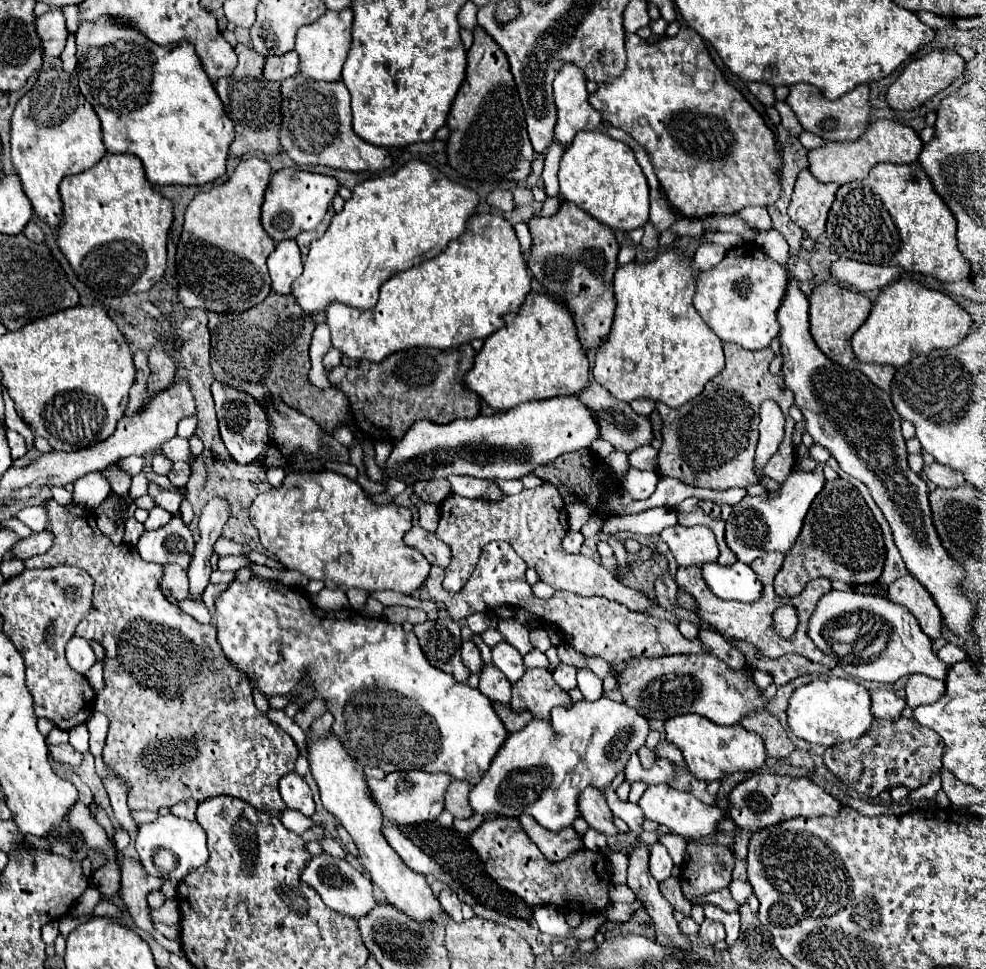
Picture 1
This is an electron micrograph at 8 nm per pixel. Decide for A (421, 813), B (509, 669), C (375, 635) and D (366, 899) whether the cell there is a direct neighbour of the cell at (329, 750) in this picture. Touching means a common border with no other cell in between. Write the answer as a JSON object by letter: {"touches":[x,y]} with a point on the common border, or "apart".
{"A":{"touches":[373,799]},"B":"apart","C":{"touches":[343,747]},"D":{"touches":[369,879]}}

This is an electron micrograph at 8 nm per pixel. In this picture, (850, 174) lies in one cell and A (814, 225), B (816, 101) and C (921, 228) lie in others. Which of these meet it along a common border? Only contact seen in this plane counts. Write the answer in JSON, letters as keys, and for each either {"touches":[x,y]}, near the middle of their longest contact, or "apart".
{"A":{"touches":[820,180]},"B":{"touches":[852,140]},"C":{"touches":[876,164]}}

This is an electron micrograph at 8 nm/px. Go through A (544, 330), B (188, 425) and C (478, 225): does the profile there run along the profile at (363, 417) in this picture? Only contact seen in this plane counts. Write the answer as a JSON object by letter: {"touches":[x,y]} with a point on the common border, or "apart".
{"A":{"touches":[466,383]},"B":"apart","C":{"touches":[412,347]}}

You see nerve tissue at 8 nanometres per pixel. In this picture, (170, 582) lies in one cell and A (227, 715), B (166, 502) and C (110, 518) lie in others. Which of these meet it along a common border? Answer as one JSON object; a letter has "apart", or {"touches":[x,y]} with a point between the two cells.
{"A":{"touches":[159,584]},"B":"apart","C":"apart"}

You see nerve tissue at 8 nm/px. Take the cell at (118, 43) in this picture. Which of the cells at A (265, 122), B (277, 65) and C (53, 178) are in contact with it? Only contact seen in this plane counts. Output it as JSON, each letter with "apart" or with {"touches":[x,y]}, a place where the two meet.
{"A":{"touches":[226,116]},"B":"apart","C":{"touches":[94,112]}}

